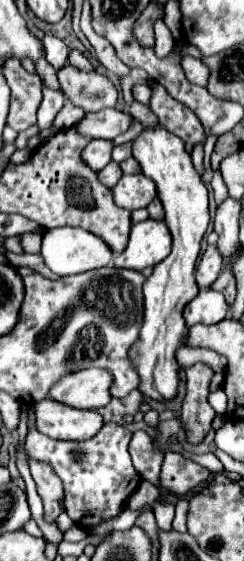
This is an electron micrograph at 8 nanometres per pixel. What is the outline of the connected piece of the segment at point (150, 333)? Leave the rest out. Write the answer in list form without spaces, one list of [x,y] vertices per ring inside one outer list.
[[[162,126],[156,130],[144,130],[134,140],[132,156],[140,162],[142,174],[152,178],[158,186],[158,198],[166,212],[164,222],[172,234],[172,252],[144,282],[144,324],[138,340],[132,344],[130,362],[140,376],[138,392],[156,402],[170,402],[178,396],[180,384],[180,364],[176,362],[176,350],[184,346],[184,334],[188,332],[182,312],[186,304],[198,294],[194,270],[200,254],[200,242],[210,222],[208,190],[194,170],[190,154],[184,150],[184,142]]]

